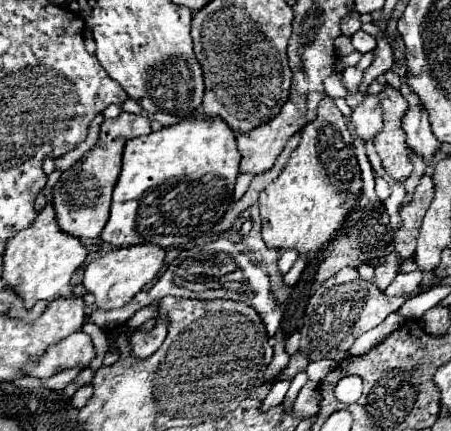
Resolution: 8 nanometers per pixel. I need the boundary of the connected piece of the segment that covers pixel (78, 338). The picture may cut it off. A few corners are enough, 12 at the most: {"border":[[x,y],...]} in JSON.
{"border":[[77,331],[51,345],[31,377],[51,377],[71,367],[89,367],[97,353],[91,337]]}

